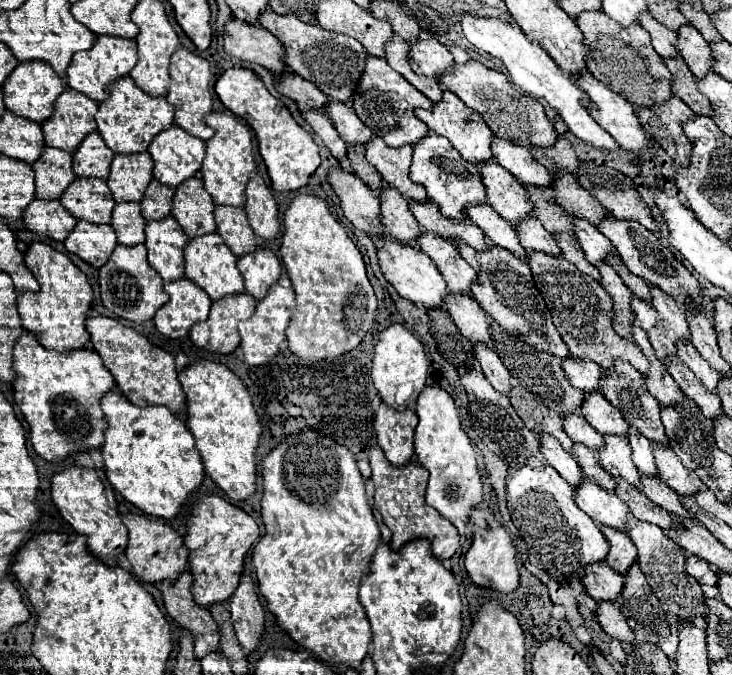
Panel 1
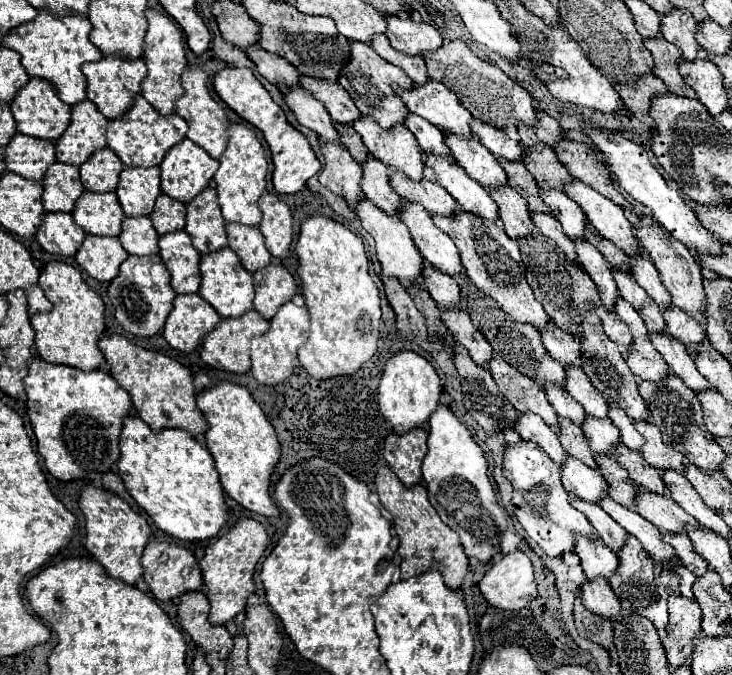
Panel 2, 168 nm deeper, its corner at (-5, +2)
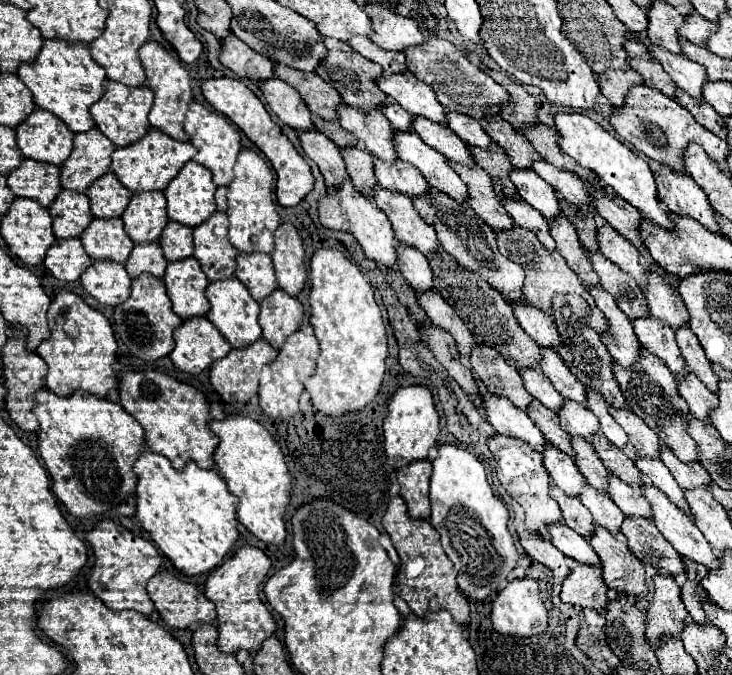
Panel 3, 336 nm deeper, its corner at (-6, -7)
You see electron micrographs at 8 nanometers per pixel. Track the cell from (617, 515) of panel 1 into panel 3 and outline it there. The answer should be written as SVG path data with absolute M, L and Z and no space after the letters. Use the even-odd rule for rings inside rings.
M548 443L546 451L542 453L542 459L544 459L544 467L546 467L550 479L554 481L554 485L558 485L568 495L578 495L582 491L586 479L576 469L574 459L570 455L562 453L560 449L556 449Z

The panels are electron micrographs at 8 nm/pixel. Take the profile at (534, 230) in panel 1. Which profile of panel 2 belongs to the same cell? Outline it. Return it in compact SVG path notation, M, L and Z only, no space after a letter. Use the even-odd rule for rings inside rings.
M505 186L501 190L489 190L489 194L497 202L505 232L513 240L525 238L525 236L535 236L539 232L539 230L535 230L535 224L531 222L531 212L529 212L527 200L517 190L511 190L511 186Z

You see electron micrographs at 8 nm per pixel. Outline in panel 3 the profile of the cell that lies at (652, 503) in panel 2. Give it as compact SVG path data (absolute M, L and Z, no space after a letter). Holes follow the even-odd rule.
M610 475L608 477L608 495L610 499L622 509L624 515L632 517L632 515L640 515L640 517L650 517L650 505L644 501L644 497L640 495L638 487L632 487L624 481L620 481L618 477Z

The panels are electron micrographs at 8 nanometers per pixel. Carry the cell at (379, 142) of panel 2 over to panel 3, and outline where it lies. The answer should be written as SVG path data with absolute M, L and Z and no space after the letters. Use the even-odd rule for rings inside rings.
M346 103L338 105L338 119L340 125L354 133L358 139L366 143L366 149L380 157L382 161L396 161L396 151L392 141L392 127L388 119L384 119L382 111L356 111L356 107L348 107Z

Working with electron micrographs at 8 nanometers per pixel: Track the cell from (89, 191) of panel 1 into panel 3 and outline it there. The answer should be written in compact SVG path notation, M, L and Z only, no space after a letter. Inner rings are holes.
M92 219L80 237L86 253L94 261L126 263L132 251L132 239L124 233L122 219Z

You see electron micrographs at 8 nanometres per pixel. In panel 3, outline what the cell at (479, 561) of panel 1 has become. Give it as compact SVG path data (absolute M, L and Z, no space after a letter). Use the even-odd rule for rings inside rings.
M524 577L522 581L508 581L508 585L496 595L494 603L492 603L492 627L496 633L500 635L508 635L508 637L534 637L540 635L546 625L548 625L548 611L538 595L538 583L534 579Z

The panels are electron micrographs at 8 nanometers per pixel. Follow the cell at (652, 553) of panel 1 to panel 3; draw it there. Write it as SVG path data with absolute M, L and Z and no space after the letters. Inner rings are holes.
M586 483L584 485L584 493L580 493L578 499L592 513L592 519L594 519L596 525L606 527L614 535L620 533L620 525L624 521L624 513L614 505L614 501L606 493L602 493L600 489L594 489L594 487L590 487Z

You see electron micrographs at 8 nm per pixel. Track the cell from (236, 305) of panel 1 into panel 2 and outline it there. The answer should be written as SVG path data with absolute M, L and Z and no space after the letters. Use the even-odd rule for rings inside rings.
M247 310L239 318L223 318L209 334L205 334L205 338L201 342L201 358L205 364L209 364L213 368L245 374L251 368L251 362L249 362L251 338L267 332L267 328L269 328L269 322L263 320L263 316L257 310Z

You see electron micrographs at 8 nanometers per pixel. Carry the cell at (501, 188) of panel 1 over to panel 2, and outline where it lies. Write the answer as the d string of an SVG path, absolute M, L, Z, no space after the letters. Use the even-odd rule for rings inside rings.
M445 134L445 138L459 166L483 188L503 188L509 184L501 164L477 138L467 140L455 134Z

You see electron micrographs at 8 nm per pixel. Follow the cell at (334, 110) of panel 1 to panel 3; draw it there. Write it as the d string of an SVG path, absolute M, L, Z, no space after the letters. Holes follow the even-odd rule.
M276 63L274 75L280 77L282 81L286 81L290 87L294 87L300 93L300 97L308 105L310 113L314 113L326 121L338 117L336 109L342 99L340 99L338 91L332 85L328 85L324 79L320 79L316 73L296 71L296 69Z

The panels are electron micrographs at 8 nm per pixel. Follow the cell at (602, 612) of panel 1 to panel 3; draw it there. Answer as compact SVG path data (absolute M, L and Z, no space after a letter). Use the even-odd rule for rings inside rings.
M578 563L564 577L560 599L570 605L590 607L598 613L604 611L606 605L606 583L602 579L602 569L598 565Z

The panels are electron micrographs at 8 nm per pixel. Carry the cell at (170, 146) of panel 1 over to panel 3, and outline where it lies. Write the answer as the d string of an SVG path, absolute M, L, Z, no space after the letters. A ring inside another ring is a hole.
M188 161L164 191L168 199L168 217L192 229L198 227L216 211L214 191L212 173L206 167Z

